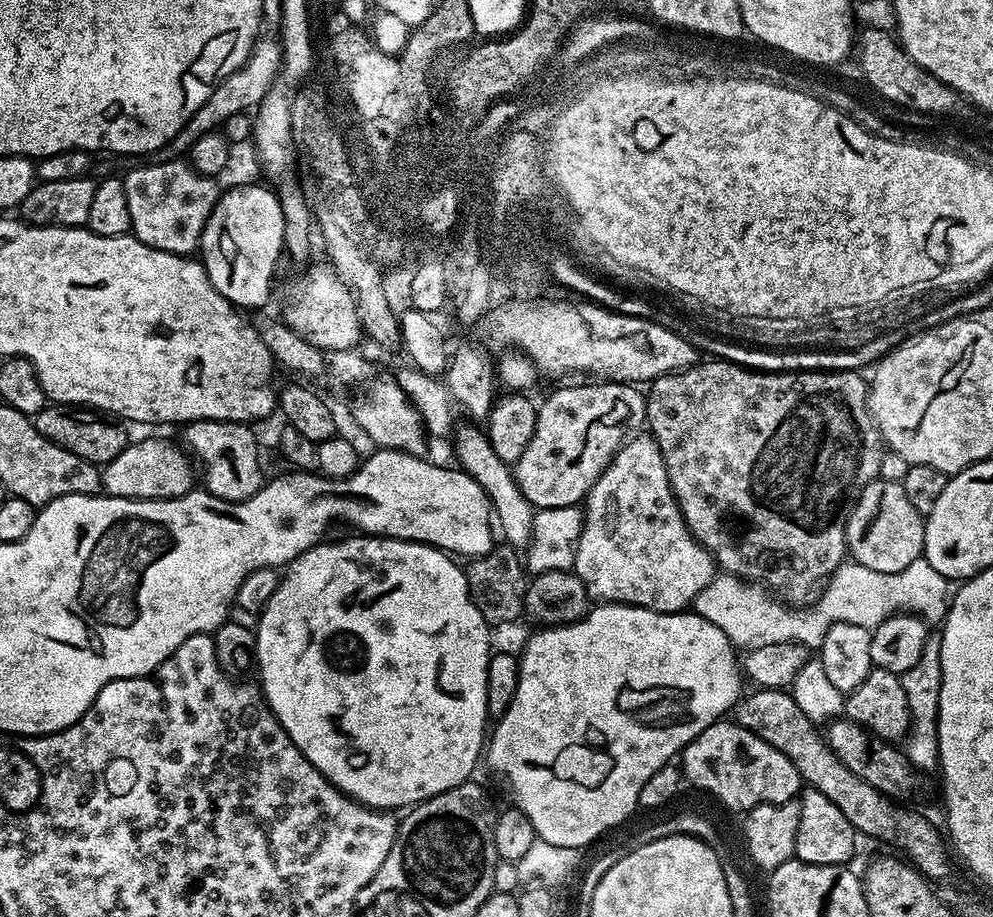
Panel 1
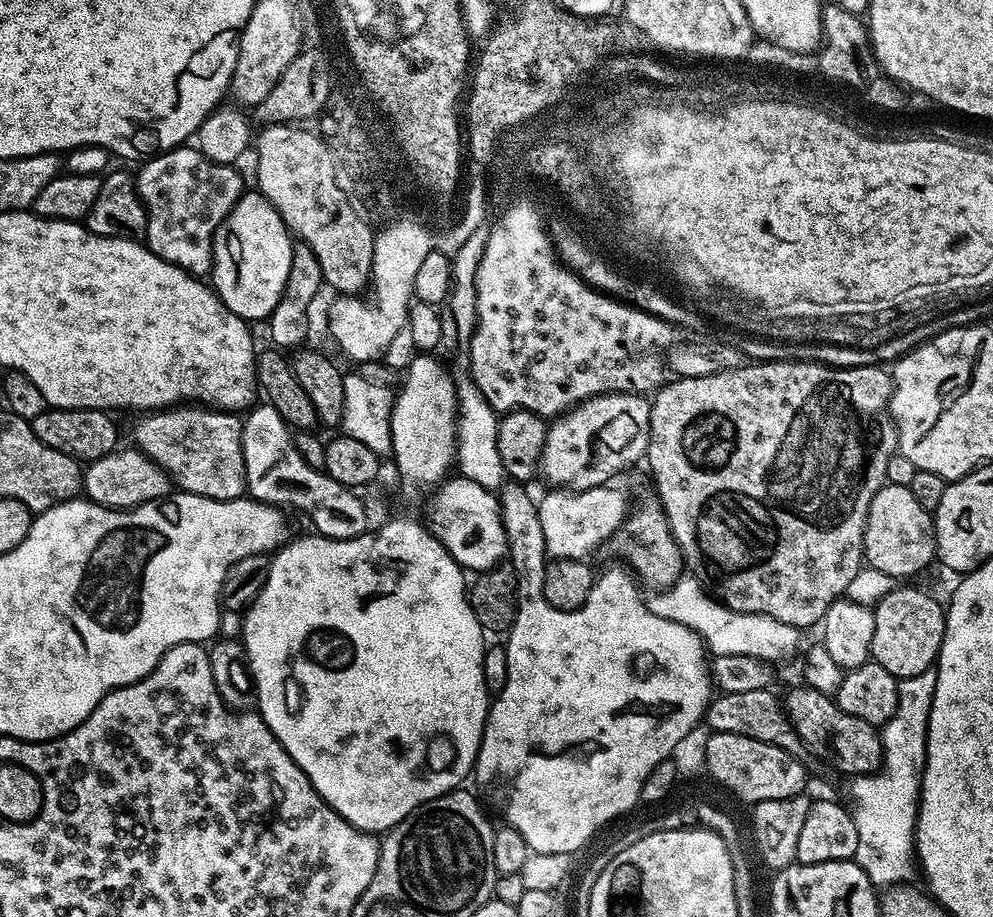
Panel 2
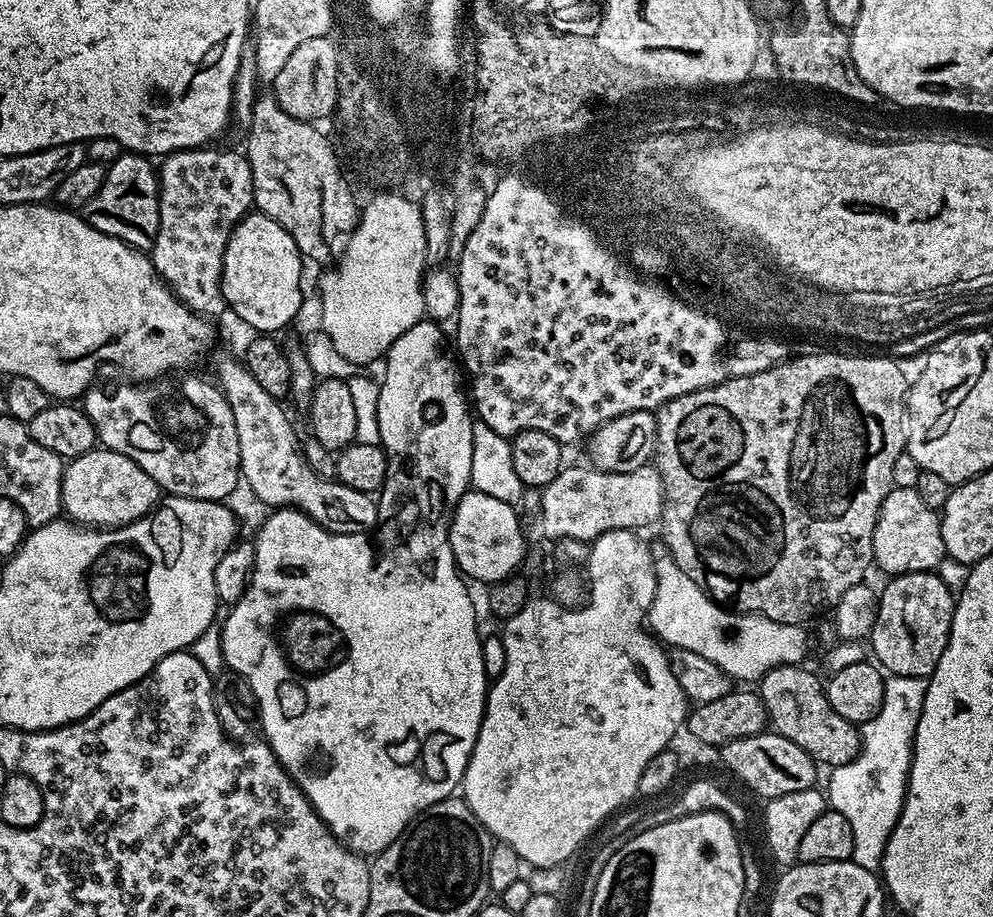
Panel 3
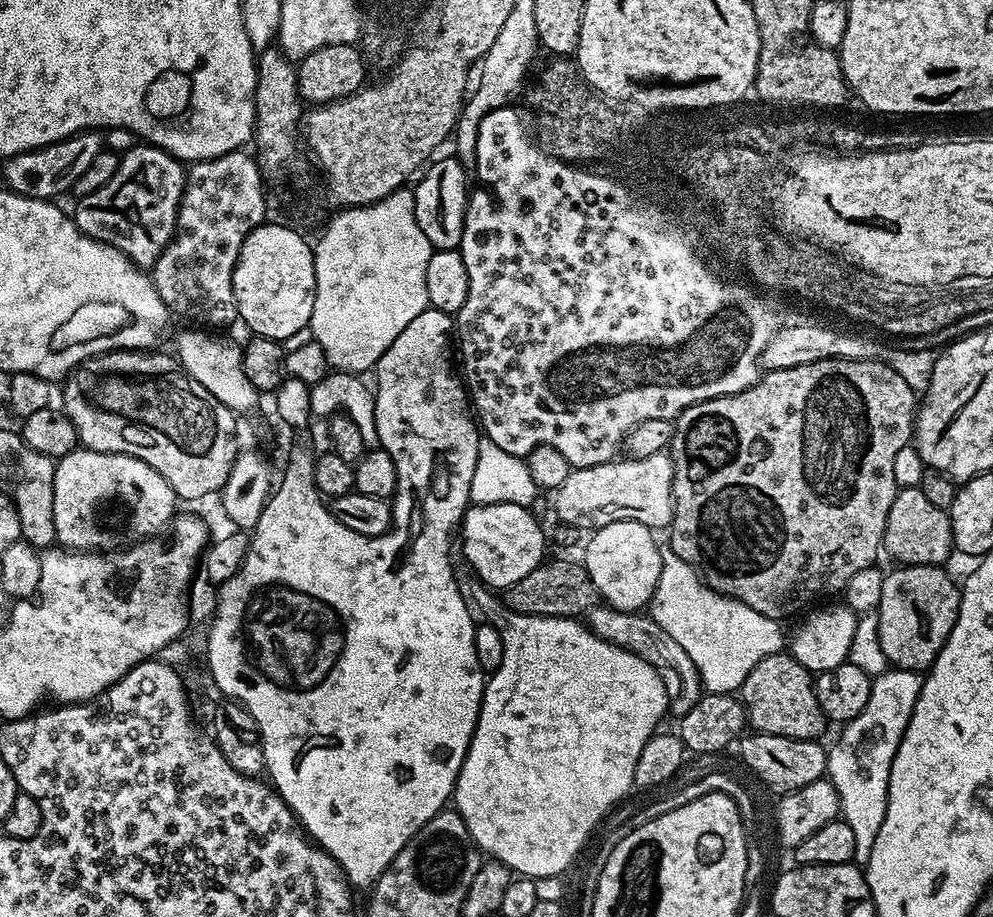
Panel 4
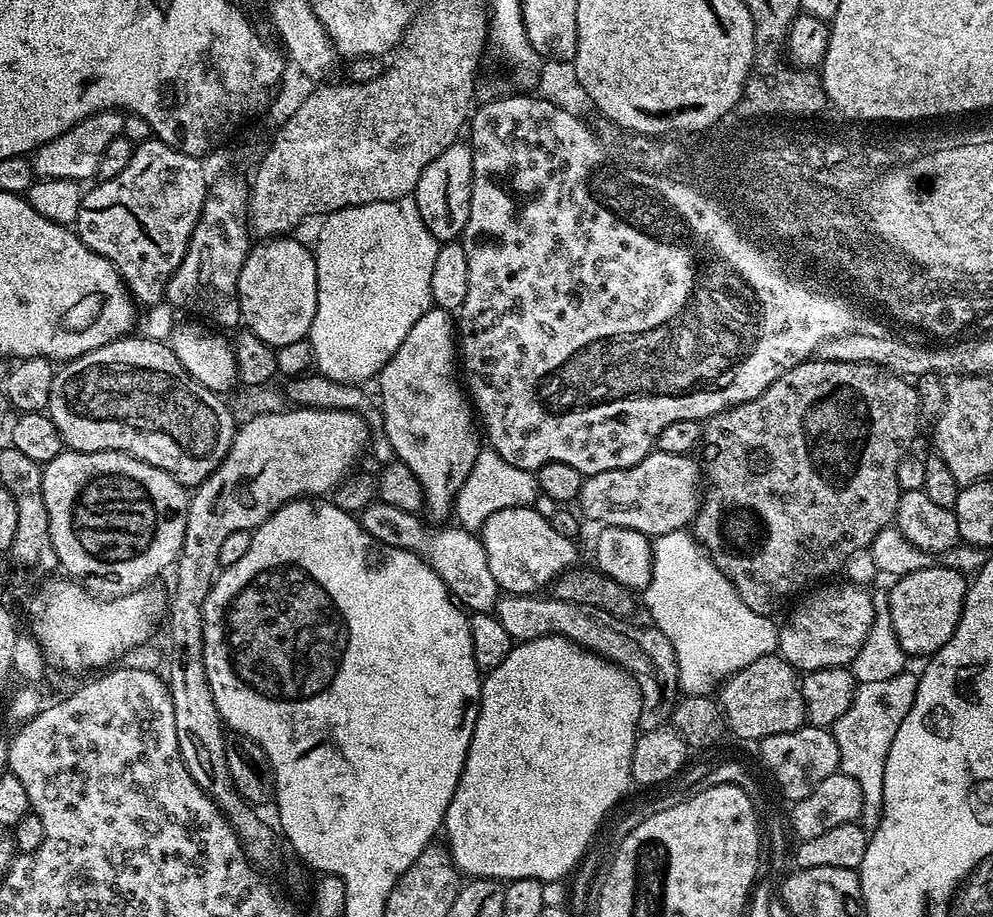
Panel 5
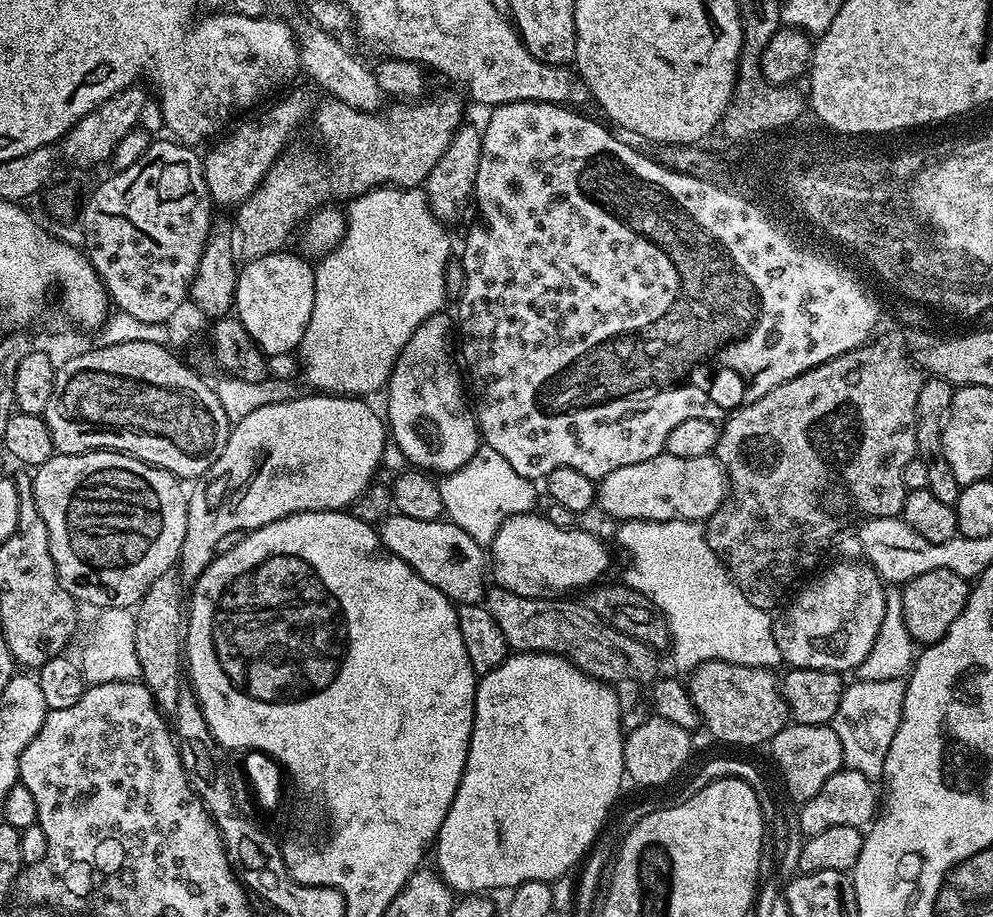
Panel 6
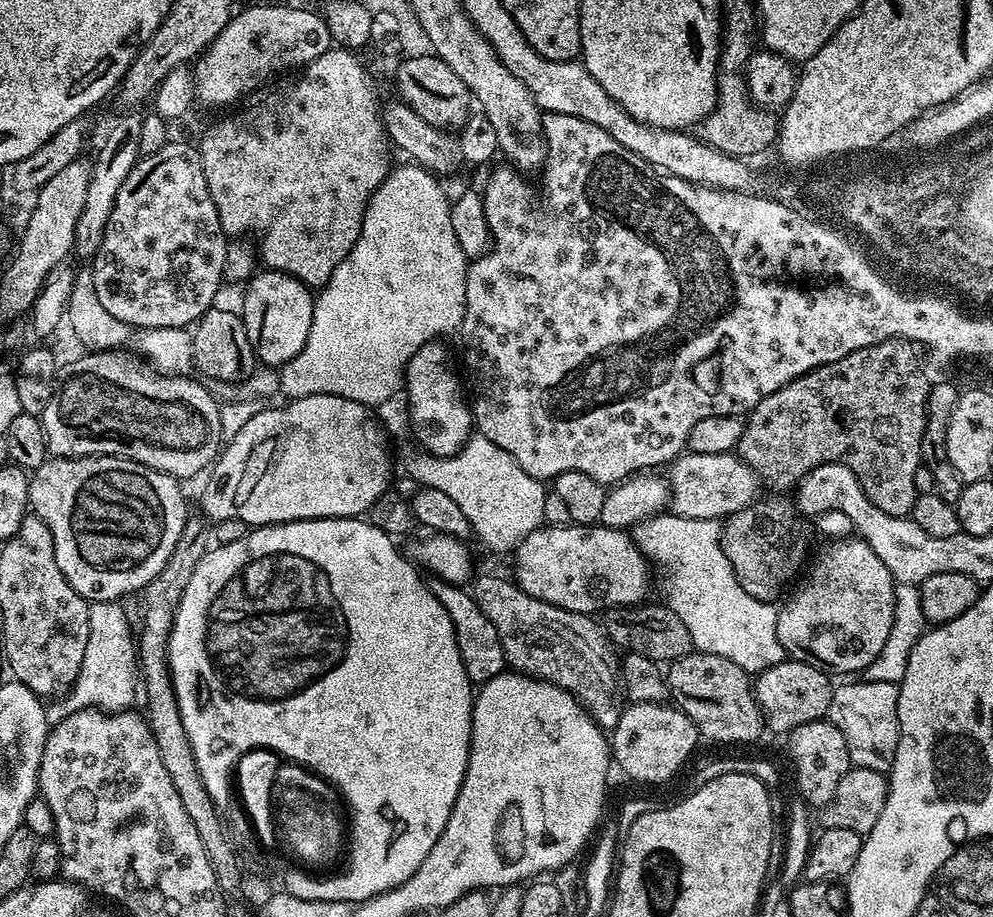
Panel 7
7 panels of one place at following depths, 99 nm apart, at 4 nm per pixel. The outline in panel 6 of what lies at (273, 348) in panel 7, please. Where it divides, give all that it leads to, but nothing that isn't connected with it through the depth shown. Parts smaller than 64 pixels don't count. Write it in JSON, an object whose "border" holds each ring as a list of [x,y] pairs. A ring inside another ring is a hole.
{"border":[[[281,250],[274,254],[266,254],[262,258],[249,260],[239,269],[236,278],[236,302],[234,315],[246,326],[250,338],[267,357],[274,354],[295,353],[302,342],[302,334],[306,334],[306,326],[310,322],[310,310],[314,310],[314,282],[318,272],[300,256],[295,256],[289,250]]]}

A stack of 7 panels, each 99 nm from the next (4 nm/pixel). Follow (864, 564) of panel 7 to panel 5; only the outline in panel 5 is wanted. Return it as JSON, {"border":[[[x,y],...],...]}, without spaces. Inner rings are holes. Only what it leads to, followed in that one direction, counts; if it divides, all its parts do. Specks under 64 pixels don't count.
{"border":[[[841,583],[812,590],[817,592],[809,591],[799,601],[801,604],[793,610],[792,617],[784,625],[779,625],[779,655],[801,673],[816,672],[819,668],[843,668],[851,665],[867,640],[875,618],[872,592],[857,584]]]}

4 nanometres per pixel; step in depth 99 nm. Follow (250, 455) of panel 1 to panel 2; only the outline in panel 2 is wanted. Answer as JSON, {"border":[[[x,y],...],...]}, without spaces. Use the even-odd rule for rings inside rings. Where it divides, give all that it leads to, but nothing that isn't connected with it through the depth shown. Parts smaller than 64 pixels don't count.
{"border":[[[177,406],[137,420],[132,432],[135,447],[149,456],[179,491],[215,500],[238,500],[245,495],[248,483],[239,415],[207,406]]]}

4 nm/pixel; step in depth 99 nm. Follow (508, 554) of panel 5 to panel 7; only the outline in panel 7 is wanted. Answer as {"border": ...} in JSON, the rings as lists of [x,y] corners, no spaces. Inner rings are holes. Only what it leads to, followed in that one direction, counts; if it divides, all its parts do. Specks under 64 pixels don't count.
{"border":[[[573,523],[566,528],[541,526],[516,547],[515,556],[515,584],[562,610],[604,614],[609,608],[639,606],[649,599],[648,559],[624,530]]]}

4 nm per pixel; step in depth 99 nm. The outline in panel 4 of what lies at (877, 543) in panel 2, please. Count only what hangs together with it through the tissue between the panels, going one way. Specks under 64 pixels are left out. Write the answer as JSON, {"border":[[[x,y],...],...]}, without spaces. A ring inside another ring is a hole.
{"border":[[[919,487],[899,489],[890,506],[890,514],[886,518],[882,548],[885,553],[889,552],[896,559],[895,563],[900,566],[905,564],[947,565],[948,555],[953,555],[954,552],[951,515],[945,509],[931,504]]]}

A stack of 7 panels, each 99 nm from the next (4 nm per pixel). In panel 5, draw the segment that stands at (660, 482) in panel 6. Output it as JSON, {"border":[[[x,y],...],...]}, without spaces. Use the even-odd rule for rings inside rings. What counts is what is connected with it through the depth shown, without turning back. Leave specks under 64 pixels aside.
{"border":[[[653,450],[648,453],[642,462],[638,462],[629,468],[618,470],[606,470],[602,474],[594,474],[587,477],[578,497],[579,511],[585,517],[597,520],[600,526],[610,528],[629,528],[638,530],[646,537],[655,538],[662,534],[679,532],[687,529],[696,519],[696,511],[700,508],[702,499],[702,468],[699,463],[692,461],[691,455],[670,454]]]}

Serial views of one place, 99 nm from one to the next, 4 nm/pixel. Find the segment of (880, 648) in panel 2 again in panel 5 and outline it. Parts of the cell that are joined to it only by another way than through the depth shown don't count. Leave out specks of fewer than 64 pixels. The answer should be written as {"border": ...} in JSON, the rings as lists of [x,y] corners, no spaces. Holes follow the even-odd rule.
{"border":[[[929,566],[922,570],[914,570],[899,577],[893,583],[896,585],[888,588],[894,634],[897,635],[898,644],[908,658],[931,657],[932,653],[946,646],[960,621],[969,581],[965,573],[947,566],[939,567]]]}

